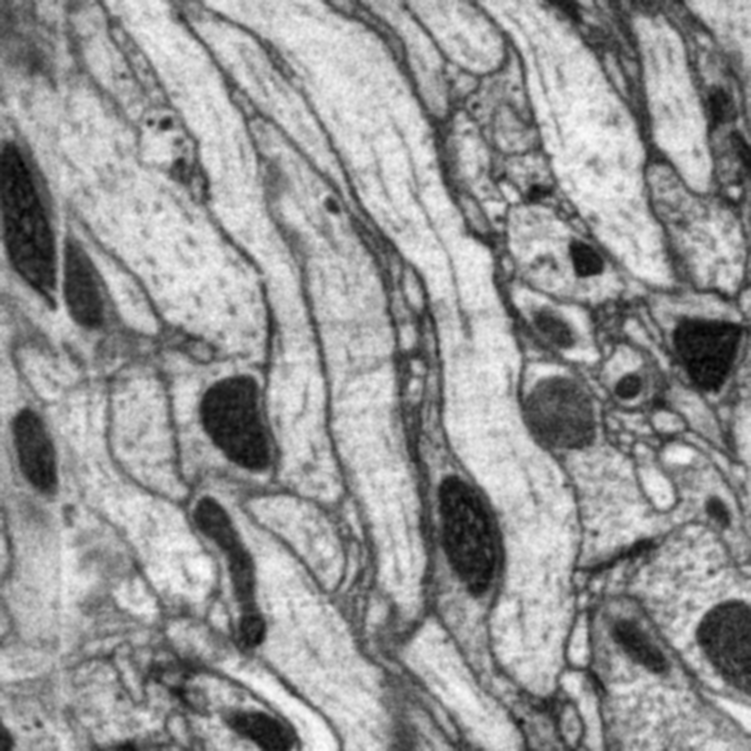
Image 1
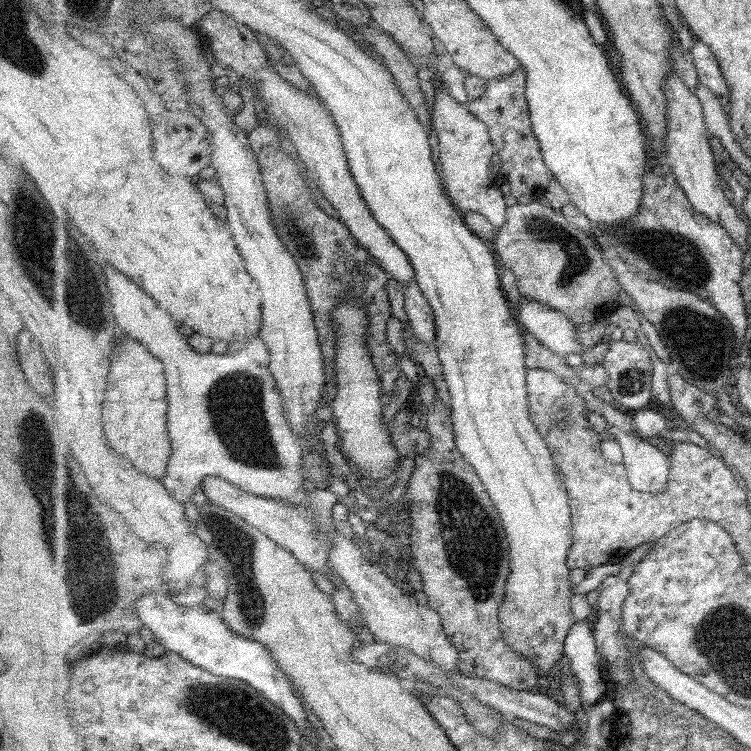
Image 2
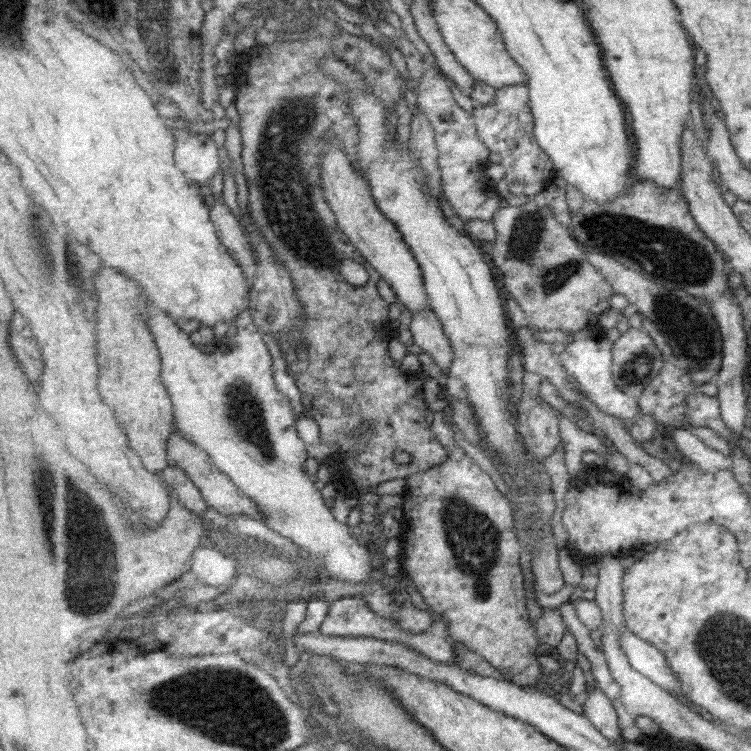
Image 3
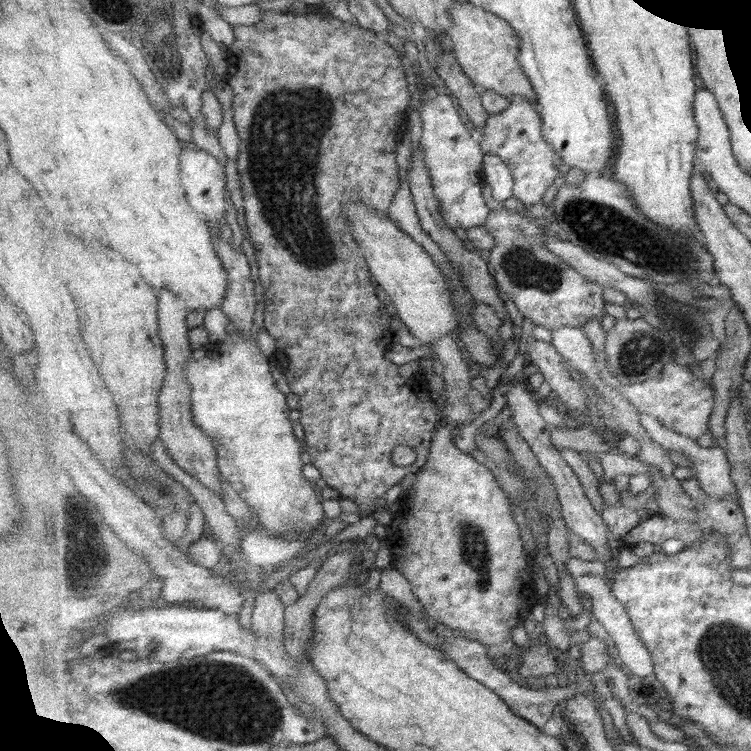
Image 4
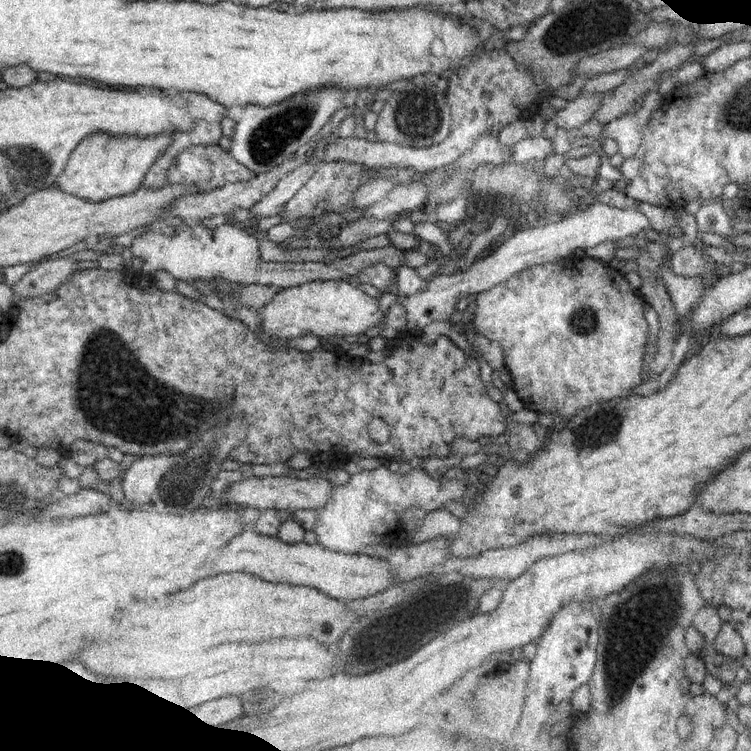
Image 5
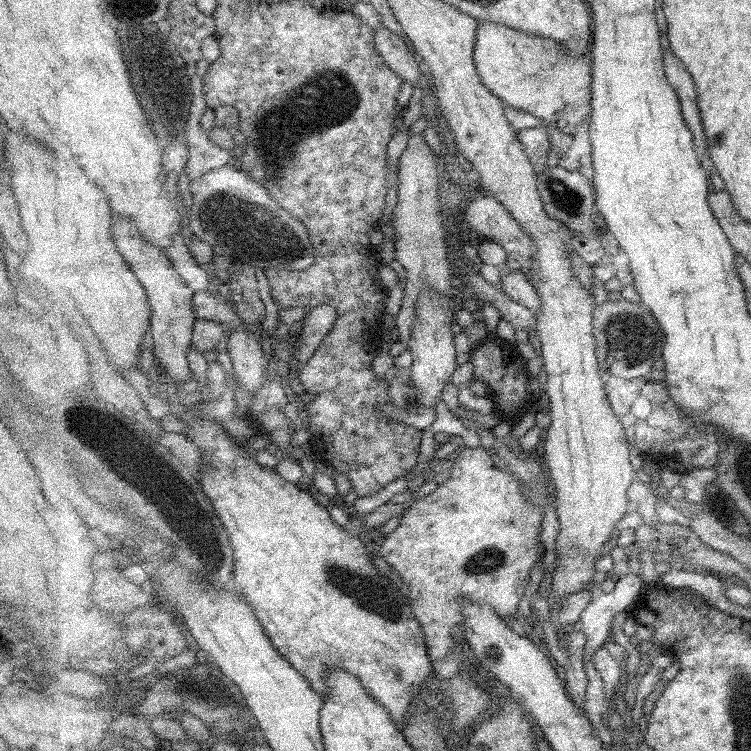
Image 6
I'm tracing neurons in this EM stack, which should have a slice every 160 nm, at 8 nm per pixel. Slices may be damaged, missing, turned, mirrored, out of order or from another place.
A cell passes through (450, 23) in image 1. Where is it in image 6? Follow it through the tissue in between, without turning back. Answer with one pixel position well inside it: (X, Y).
(537, 75)

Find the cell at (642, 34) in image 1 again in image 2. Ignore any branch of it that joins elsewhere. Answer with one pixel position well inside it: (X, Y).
(689, 152)

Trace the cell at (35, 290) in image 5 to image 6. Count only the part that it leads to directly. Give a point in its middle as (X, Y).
(394, 48)

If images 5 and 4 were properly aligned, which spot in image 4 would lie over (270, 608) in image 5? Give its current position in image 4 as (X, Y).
(123, 336)

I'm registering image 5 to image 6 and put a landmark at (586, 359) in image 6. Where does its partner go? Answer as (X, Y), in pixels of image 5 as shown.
(416, 168)

